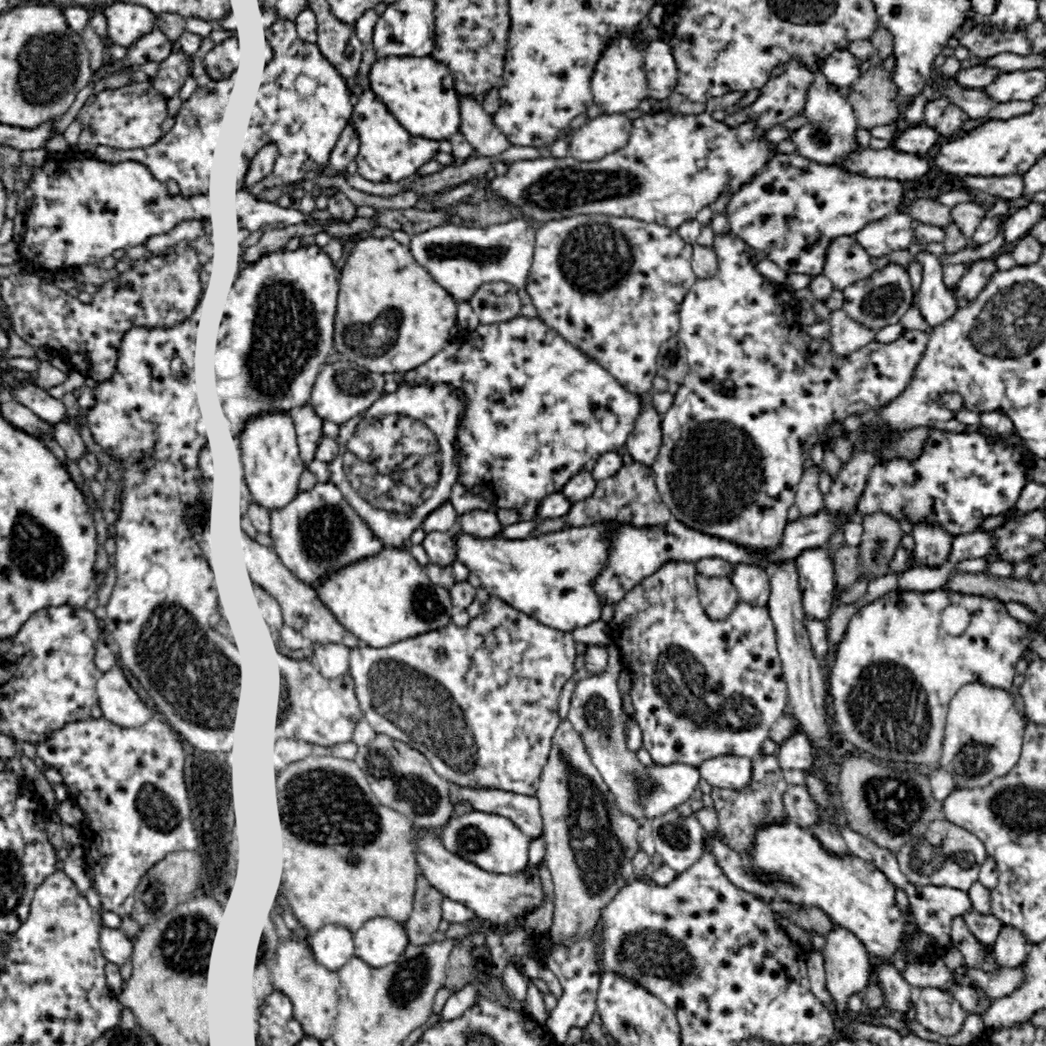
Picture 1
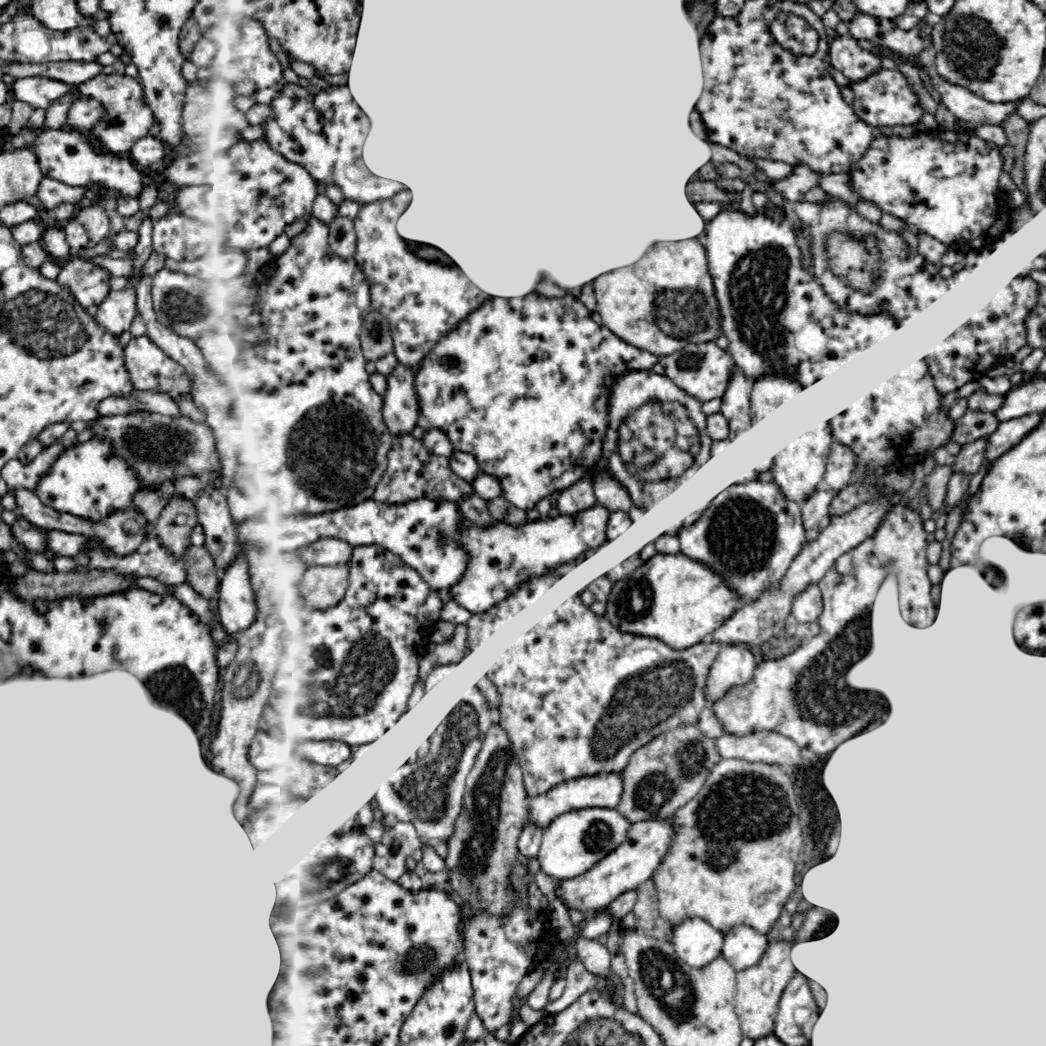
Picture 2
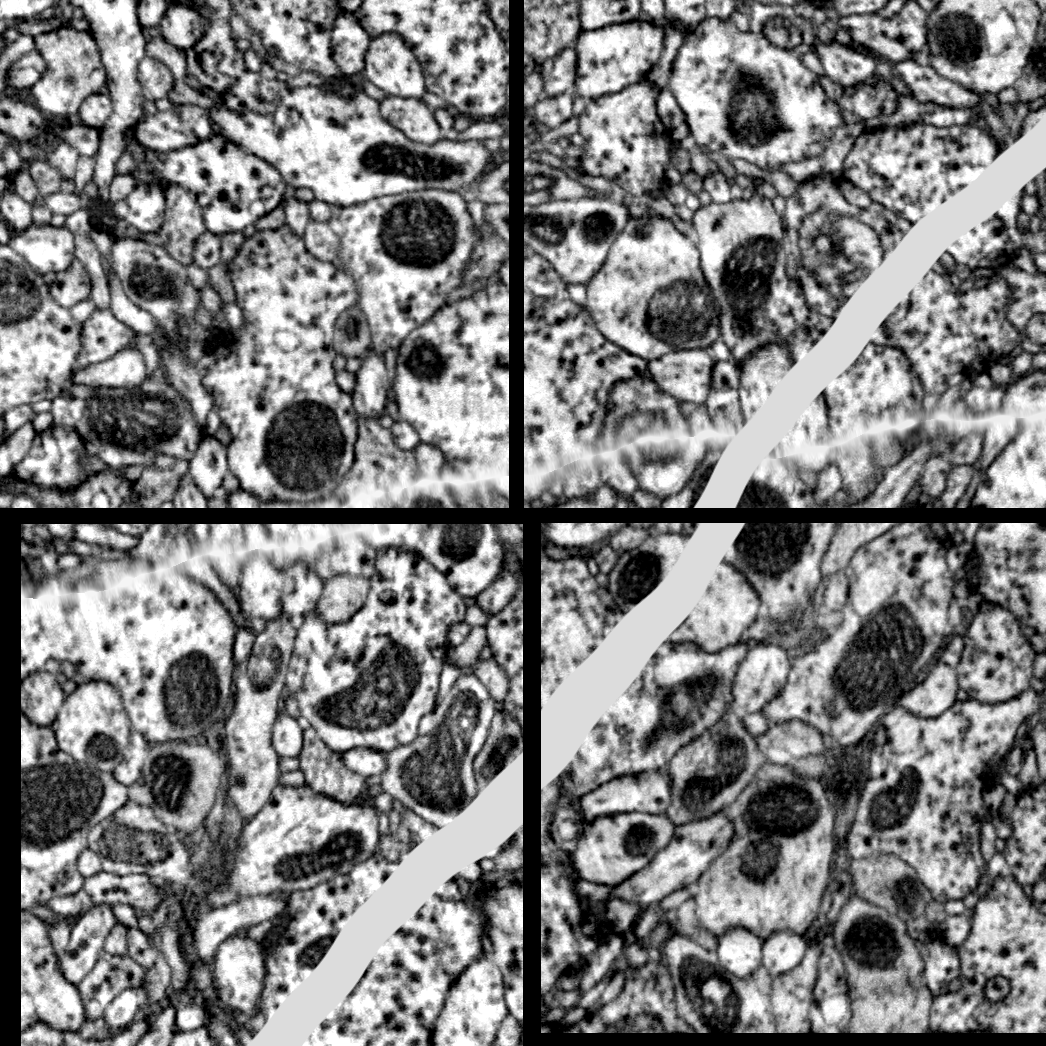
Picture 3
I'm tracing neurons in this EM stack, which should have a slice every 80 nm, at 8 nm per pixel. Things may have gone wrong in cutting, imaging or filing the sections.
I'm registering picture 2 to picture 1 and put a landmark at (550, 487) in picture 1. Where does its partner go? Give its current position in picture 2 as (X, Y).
(500, 467)

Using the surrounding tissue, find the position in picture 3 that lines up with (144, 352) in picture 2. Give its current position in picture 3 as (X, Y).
(110, 322)

